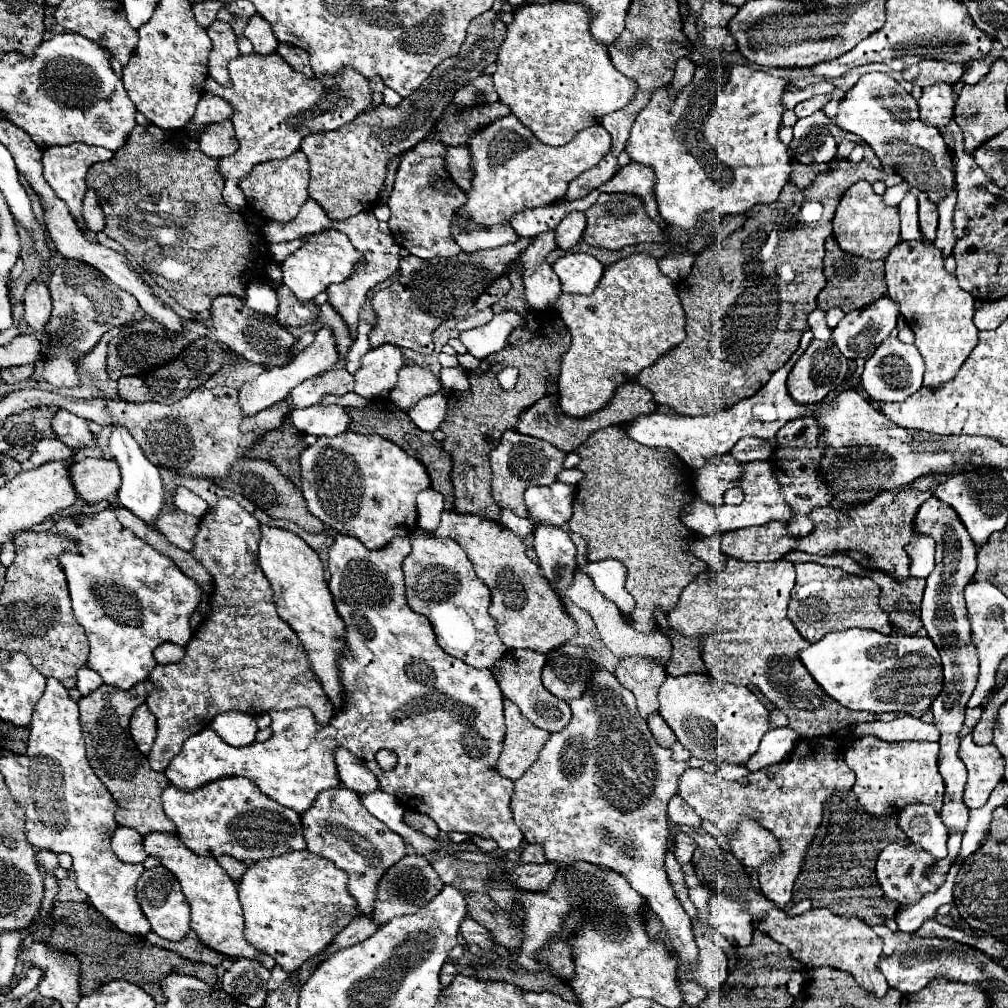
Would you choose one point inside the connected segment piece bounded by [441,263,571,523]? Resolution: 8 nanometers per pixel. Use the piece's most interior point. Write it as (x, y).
(475, 421)

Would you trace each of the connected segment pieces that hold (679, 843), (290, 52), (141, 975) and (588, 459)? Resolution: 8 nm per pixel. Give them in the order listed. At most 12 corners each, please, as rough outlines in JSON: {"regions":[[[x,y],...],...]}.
{"regions":[[[677,833],[673,853],[681,865],[693,857],[695,841],[687,833]],[[279,43],[277,53],[293,71],[313,77],[309,55],[289,43]],[[55,903],[47,941],[81,961],[81,995],[109,981],[165,1003],[169,973],[215,967],[119,931],[91,903]],[[629,439],[575,449],[585,477],[569,529],[589,561],[617,559],[659,631],[707,563],[681,521],[693,469]]]}

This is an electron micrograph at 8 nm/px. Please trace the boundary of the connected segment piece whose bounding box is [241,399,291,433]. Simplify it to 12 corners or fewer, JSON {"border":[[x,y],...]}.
{"border":[[281,401],[259,411],[241,425],[241,431],[271,431],[289,415],[289,403]]}

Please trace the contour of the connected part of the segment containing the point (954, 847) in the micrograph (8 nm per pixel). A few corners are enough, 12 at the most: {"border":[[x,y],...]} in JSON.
{"border":[[949,831],[949,855],[953,861],[961,847],[961,831]]}

